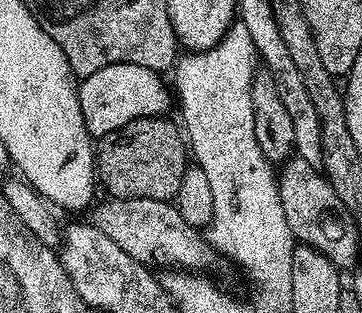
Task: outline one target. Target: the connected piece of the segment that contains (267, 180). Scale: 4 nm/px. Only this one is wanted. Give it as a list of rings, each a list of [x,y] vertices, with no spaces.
[[[235,21],[215,47],[209,47],[207,51],[190,51],[177,60],[172,71],[172,91],[176,96],[177,106],[178,103],[182,106],[180,123],[188,140],[193,162],[204,169],[208,185],[212,185],[214,219],[208,228],[210,243],[219,256],[226,258],[227,255],[236,266],[243,267],[247,277],[258,283],[264,294],[274,295],[281,287],[283,290],[290,286],[292,253],[296,240],[290,232],[288,217],[284,217],[284,205],[280,205],[275,170],[256,145],[256,125],[252,117],[252,81],[255,70],[256,56],[252,37],[248,37],[248,29],[244,29],[242,23]]]

